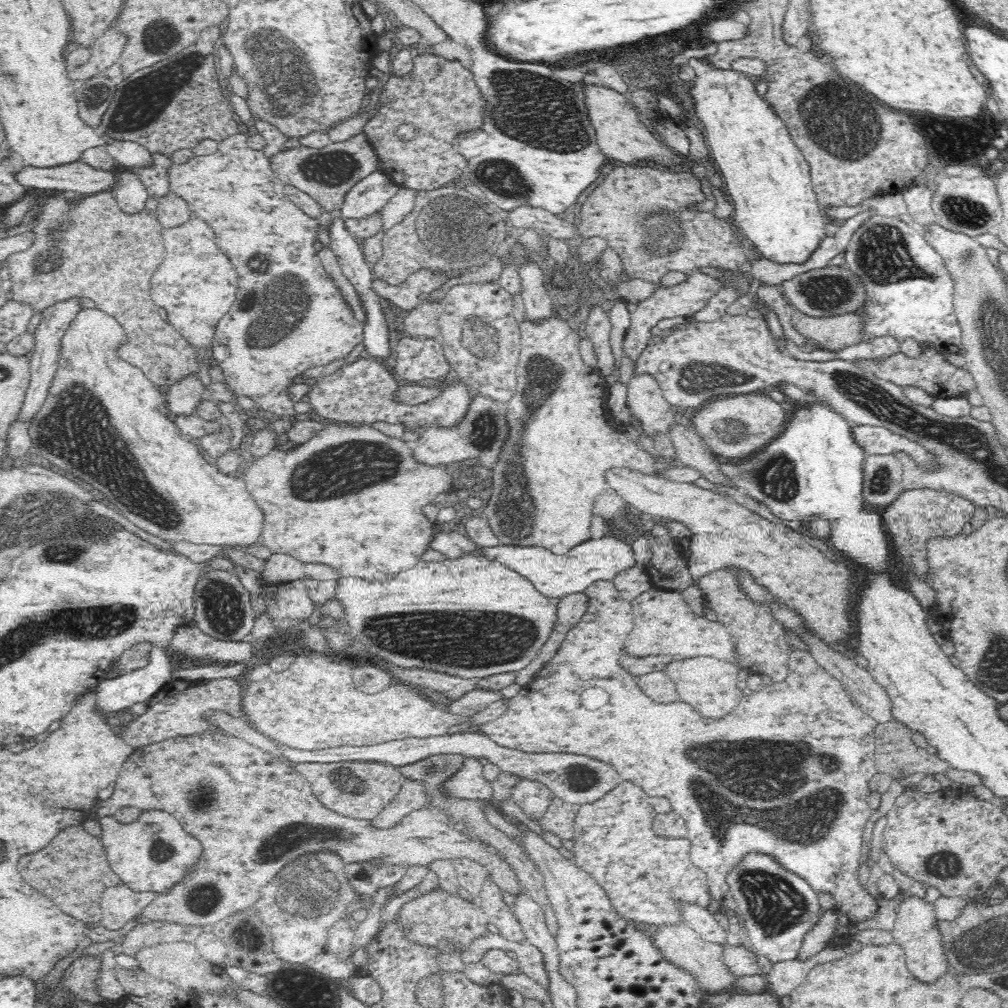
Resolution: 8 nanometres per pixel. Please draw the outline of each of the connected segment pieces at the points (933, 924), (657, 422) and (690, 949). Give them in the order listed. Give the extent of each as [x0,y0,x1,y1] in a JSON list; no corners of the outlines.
[[893,891,948,982],[627,372,675,438],[648,922,736,994]]

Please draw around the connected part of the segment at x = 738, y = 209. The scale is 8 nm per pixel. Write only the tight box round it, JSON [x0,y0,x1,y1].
[687,58,829,264]

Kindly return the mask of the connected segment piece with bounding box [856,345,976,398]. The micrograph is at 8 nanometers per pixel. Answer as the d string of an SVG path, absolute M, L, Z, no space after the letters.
M927 345L923 347L923 353L917 358L909 358L904 353L898 353L889 358L876 360L865 360L856 362L857 366L864 370L870 370L878 378L889 380L898 386L917 386L923 388L926 392L937 396L937 398L948 398L948 396L960 397L970 390L974 390L976 384L972 375L966 368L957 368L942 357L940 349Z

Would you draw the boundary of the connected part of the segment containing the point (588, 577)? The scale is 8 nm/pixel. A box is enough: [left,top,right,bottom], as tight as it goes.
[483,533,636,598]

